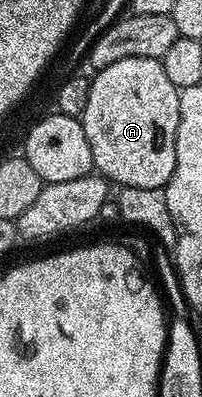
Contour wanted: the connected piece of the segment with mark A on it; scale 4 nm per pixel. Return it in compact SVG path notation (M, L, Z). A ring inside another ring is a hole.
M121 58L121 62L113 62L113 66L100 68L94 75L90 77L89 102L85 102L81 117L85 138L89 138L89 150L93 150L94 171L112 185L117 184L120 189L166 188L169 178L173 178L177 162L180 89L175 88L173 82L169 82L169 74L165 74L162 59Z

